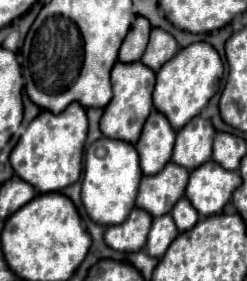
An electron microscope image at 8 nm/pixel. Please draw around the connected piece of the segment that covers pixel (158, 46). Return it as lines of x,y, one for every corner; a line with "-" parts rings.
152,29
148,49
146,49
146,53
144,53
144,57
140,61
146,67
150,67
152,71
158,71
176,53
178,53
176,39
170,33
162,31
162,29

